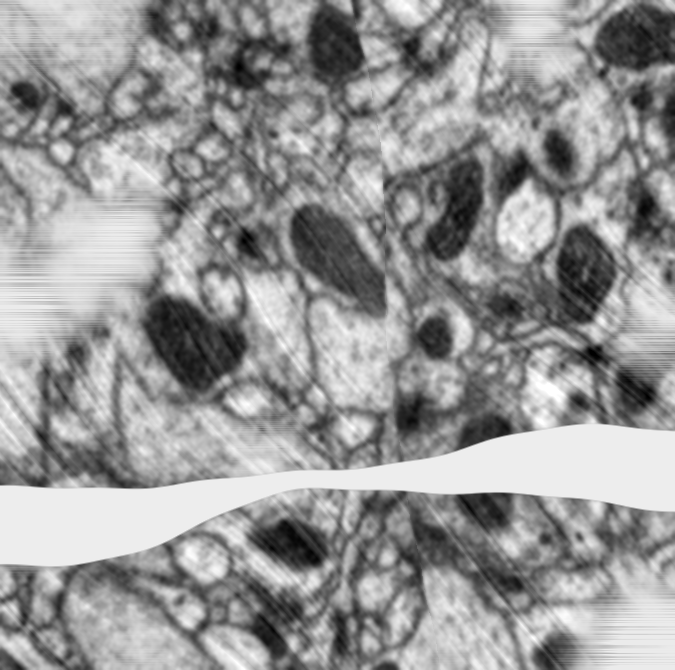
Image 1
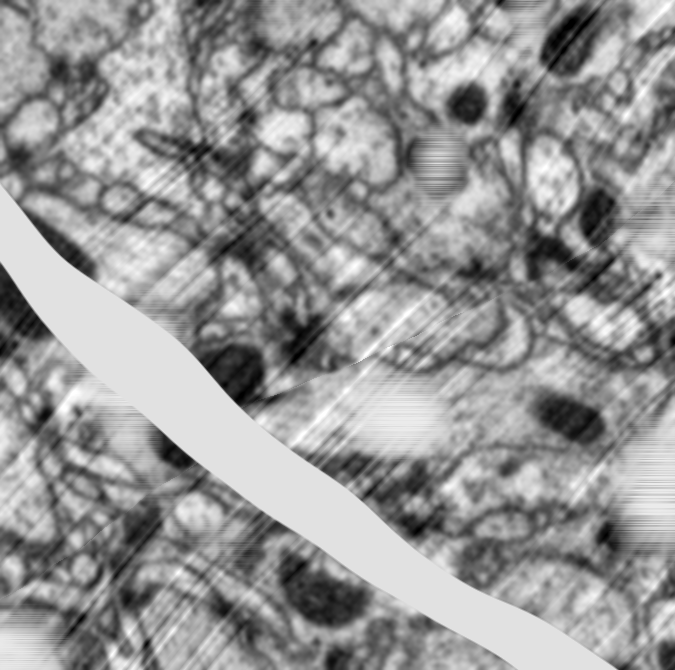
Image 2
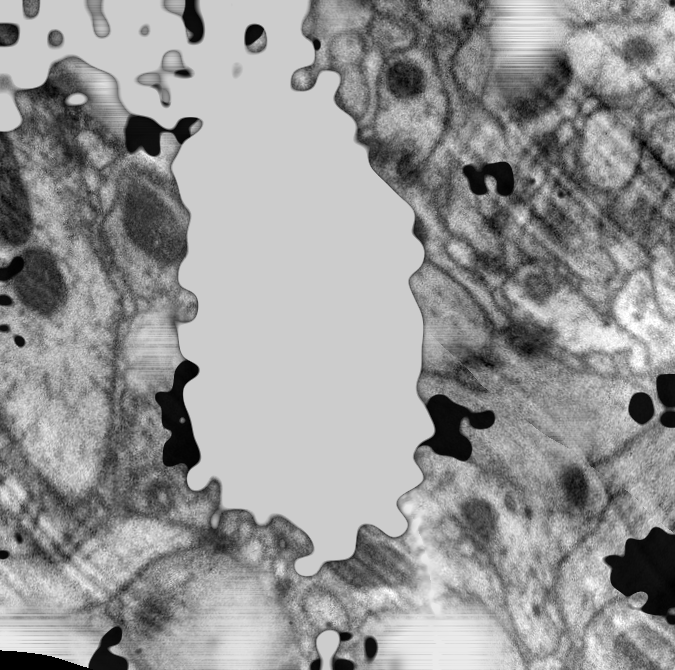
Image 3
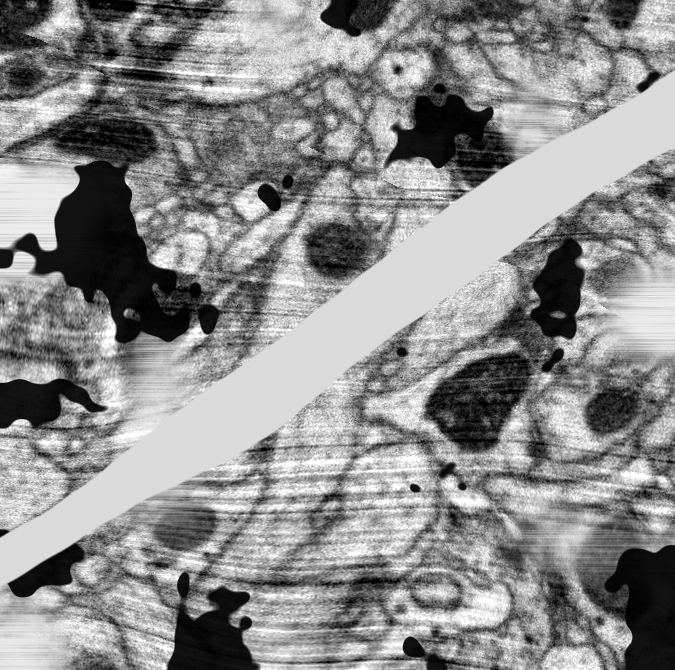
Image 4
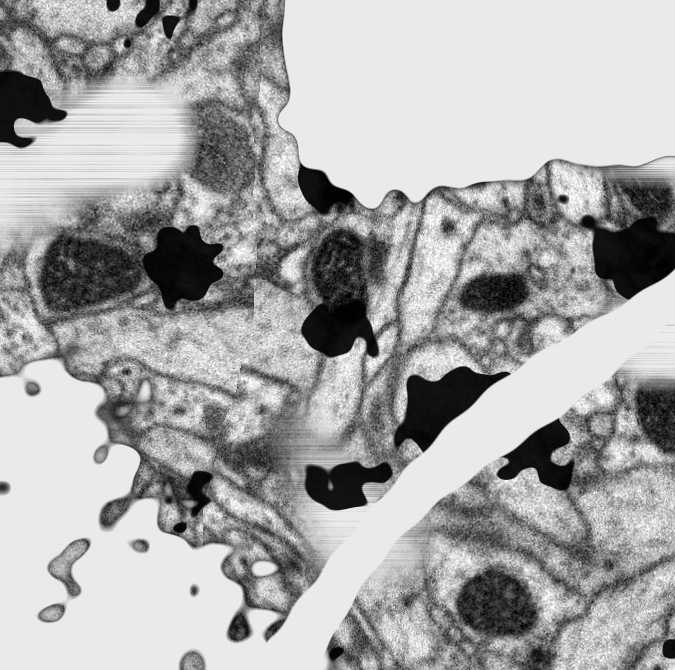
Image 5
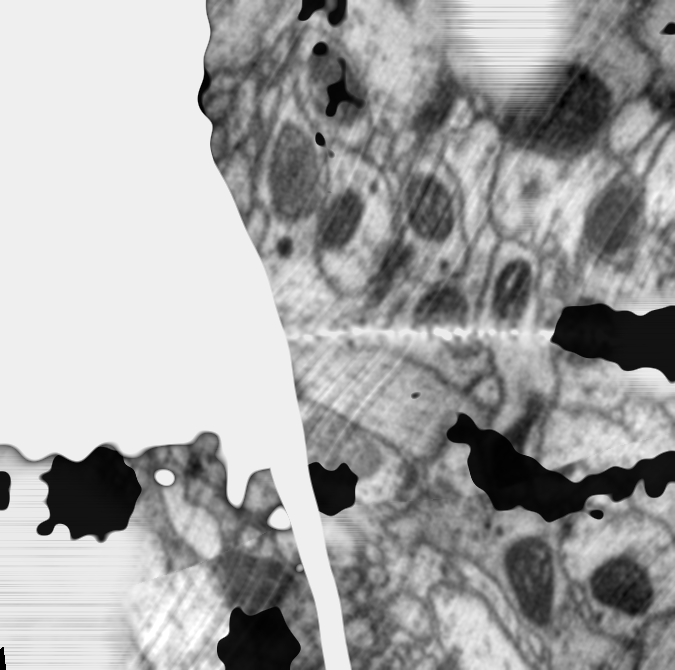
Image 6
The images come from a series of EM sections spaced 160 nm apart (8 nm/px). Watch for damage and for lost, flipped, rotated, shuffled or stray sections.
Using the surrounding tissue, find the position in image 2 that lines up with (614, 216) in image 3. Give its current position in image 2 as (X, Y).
(588, 227)

